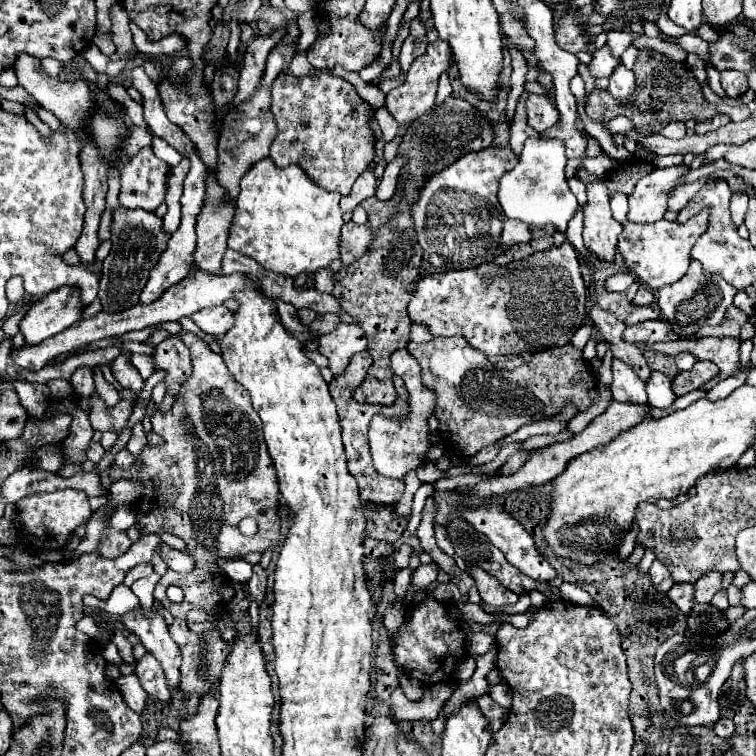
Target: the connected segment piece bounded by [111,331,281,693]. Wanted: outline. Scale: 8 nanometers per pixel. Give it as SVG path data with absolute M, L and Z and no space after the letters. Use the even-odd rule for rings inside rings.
M185 331L179 333L179 337L191 351L193 375L181 387L173 409L167 413L155 411L151 417L153 431L165 439L165 445L147 445L143 449L143 469L133 465L129 471L121 471L113 465L111 477L117 481L139 473L145 483L145 493L137 499L137 523L145 533L167 531L181 537L197 559L197 571L187 573L187 577L167 571L155 587L155 599L173 615L169 631L183 657L179 689L183 693L201 693L201 679L197 679L197 643L201 643L201 637L187 627L187 613L195 607L223 607L217 589L227 583L227 577L217 569L215 561L219 557L237 559L251 551L275 547L281 517L277 515L279 491L273 461L269 459L261 419L251 407L249 393L229 375L221 355L213 353L207 343ZM243 517L255 517L259 523L259 531L253 537L245 537L237 529ZM169 585L183 589L185 597L181 603L167 599Z

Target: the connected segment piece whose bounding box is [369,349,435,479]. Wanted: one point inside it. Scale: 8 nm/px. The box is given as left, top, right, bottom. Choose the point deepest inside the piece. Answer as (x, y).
(398, 446)

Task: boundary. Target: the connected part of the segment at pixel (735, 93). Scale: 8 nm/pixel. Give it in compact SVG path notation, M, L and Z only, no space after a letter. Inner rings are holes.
M723 71L721 85L723 85L727 97L741 97L749 89L747 75L741 71Z

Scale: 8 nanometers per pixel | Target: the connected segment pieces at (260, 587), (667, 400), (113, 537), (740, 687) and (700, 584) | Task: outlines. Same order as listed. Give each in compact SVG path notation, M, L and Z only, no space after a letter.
M257 563L257 565L253 565L253 577L249 579L249 591L251 591L251 595L255 597L257 603L263 603L265 589L267 589L267 573Z
M659 371L651 373L651 379L647 383L647 395L649 395L649 405L659 409L671 407L673 401L677 399L671 389L671 379Z
M107 521L105 529L101 531L101 539L95 551L103 559L115 559L123 555L129 547L131 547L131 539L127 537L127 531L115 531L113 527L109 527L109 521Z
M737 661L733 671L731 671L731 677L725 681L723 685L723 691L719 695L719 703L721 703L721 715L723 717L733 717L735 711L741 707L741 703L745 701L745 669L743 669L743 663Z
M709 571L709 573L705 573L705 575L695 583L695 601L697 601L697 603L709 603L711 597L713 597L719 589L723 589L721 581L723 581L723 573L719 573L719 571Z

